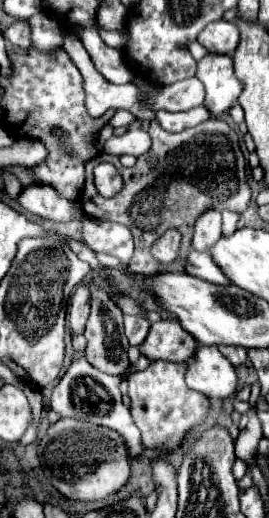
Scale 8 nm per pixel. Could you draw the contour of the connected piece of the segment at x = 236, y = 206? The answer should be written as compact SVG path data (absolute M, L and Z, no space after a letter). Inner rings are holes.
M210 118L204 124L182 130L178 134L162 130L160 122L152 120L150 128L148 128L148 134L152 138L152 146L150 146L150 150L146 154L142 154L138 158L138 162L132 168L122 168L118 156L110 156L110 154L104 154L104 152L100 152L94 160L86 162L88 172L92 172L92 168L96 164L100 164L100 162L114 164L118 168L118 172L122 174L122 178L124 178L124 188L114 198L100 198L98 192L88 190L88 184L86 184L86 188L82 190L82 194L84 194L82 196L82 210L90 218L118 222L118 224L124 224L126 228L130 228L130 232L134 236L136 252L134 252L134 258L128 264L128 270L134 272L134 274L142 274L142 276L154 276L154 274L160 272L160 264L150 256L150 246L154 244L154 240L162 232L166 232L168 228L180 230L182 232L182 248L180 248L182 254L180 254L180 260L176 262L176 272L186 274L186 258L190 254L190 242L192 242L196 220L208 210L230 210L230 212L242 214L248 208L248 204L250 204L250 186L248 186L248 180L246 180L246 162L244 162L236 132L224 120L218 120L218 118ZM152 158L158 160L158 168L154 172L150 172L150 166L148 166Z

